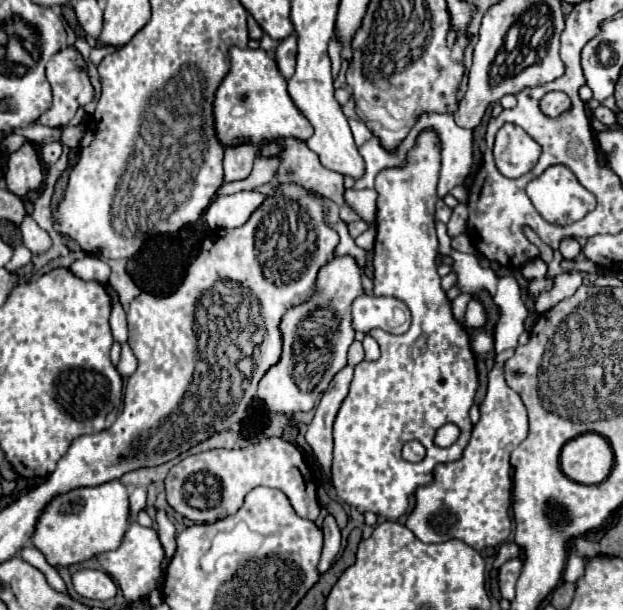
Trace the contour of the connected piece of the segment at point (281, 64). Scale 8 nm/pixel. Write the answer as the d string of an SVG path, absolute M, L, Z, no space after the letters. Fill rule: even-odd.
M288 36L280 42L280 46L276 48L276 64L280 74L290 80L290 76L294 74L294 64L296 64L296 36Z

